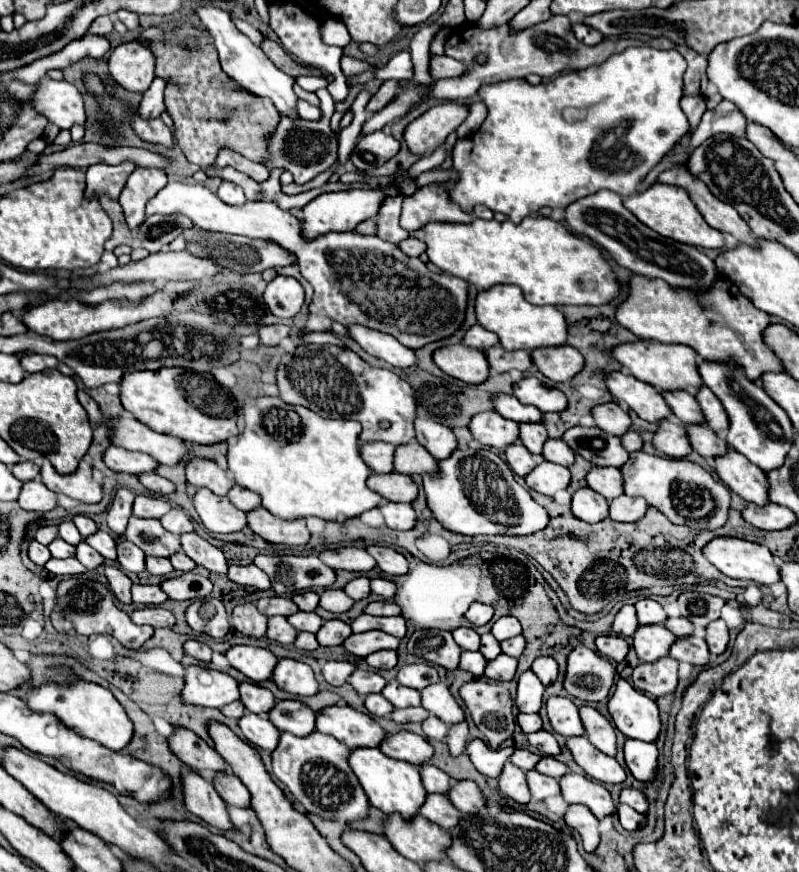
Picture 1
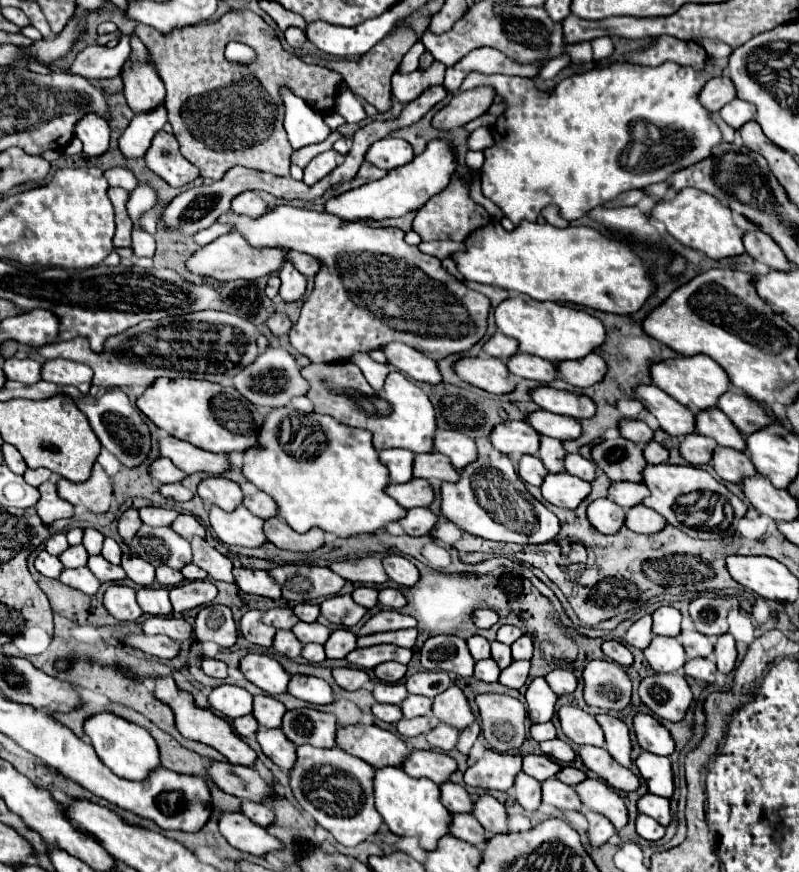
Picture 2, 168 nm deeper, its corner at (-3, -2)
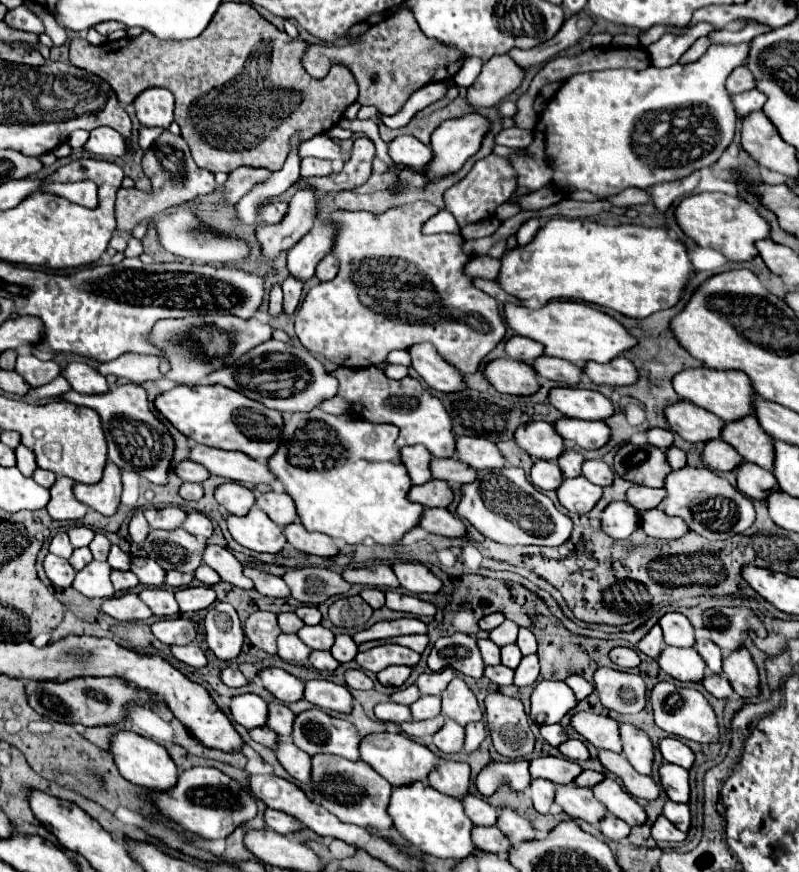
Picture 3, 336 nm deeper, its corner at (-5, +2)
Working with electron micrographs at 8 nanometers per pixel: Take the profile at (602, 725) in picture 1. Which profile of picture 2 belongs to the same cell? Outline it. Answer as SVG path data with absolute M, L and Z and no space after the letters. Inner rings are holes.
M596 715L596 721L604 731L604 737L606 737L604 747L606 747L606 751L618 763L628 767L632 763L632 757L630 757L632 745L630 745L630 731L628 731L626 723L622 723L620 719L616 719L612 715Z

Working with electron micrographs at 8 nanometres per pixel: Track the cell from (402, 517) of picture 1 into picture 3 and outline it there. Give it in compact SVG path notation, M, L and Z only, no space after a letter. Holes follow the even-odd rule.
M426 509L424 511L424 521L420 521L420 527L434 535L444 535L444 537L466 537L468 529L464 521L456 515L452 515L448 509Z

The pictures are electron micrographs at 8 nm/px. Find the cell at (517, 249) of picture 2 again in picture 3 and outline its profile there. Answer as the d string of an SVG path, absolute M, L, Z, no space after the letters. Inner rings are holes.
M566 217L550 219L536 233L536 237L528 247L516 247L504 253L500 263L502 267L496 281L504 287L504 291L522 301L536 299L540 305L544 305L552 299L580 299L586 303L596 303L614 309L634 319L646 319L656 311L674 307L690 275L694 273L686 245L678 239L670 239L664 227L656 229L638 225L606 227L588 219L566 219Z

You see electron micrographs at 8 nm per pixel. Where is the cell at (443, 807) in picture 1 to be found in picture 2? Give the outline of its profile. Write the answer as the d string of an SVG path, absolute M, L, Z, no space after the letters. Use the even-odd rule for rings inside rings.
M452 813L450 815L450 835L458 837L462 841L468 841L476 847L482 847L482 841L486 839L486 831L470 813Z

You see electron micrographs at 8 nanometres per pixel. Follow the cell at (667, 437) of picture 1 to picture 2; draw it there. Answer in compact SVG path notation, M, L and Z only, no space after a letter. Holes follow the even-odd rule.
M688 433L682 437L680 441L680 455L684 457L686 463L694 465L694 467L702 467L706 463L710 463L710 453L714 451L716 441L698 433Z

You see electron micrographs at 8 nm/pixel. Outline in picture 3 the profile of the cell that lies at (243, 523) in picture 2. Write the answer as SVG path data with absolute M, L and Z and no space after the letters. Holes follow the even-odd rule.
M252 507L248 515L228 517L228 531L232 537L246 549L258 553L280 553L288 549L288 541L282 533L282 527L276 525L262 509Z

